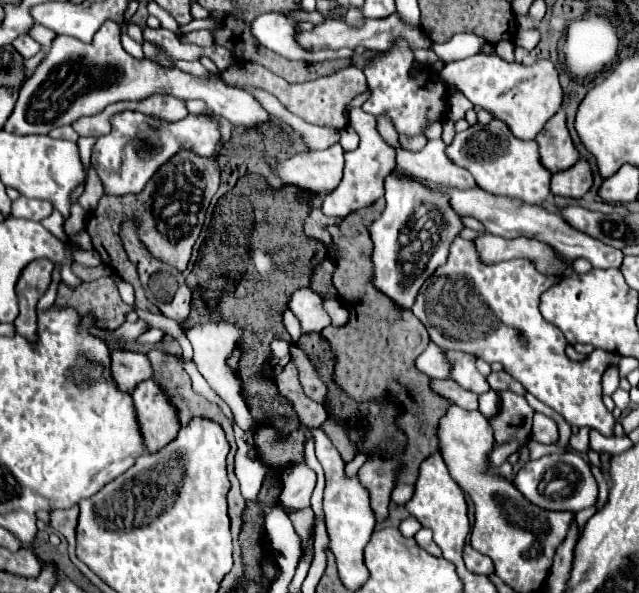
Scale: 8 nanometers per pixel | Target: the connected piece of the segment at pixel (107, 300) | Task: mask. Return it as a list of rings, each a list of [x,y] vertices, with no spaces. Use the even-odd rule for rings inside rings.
[[[90,282],[78,288],[68,288],[60,284],[56,306],[72,306],[80,314],[94,314],[98,318],[98,326],[103,329],[116,329],[116,324],[124,324],[130,306],[120,298],[114,282]],[[100,288],[100,294],[96,294]]]

